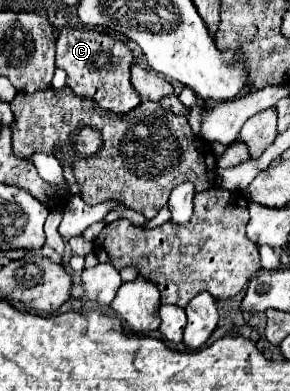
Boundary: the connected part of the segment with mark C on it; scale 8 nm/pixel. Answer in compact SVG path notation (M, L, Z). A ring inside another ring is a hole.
M64 27L58 33L56 67L62 67L68 73L66 85L78 97L94 99L100 107L108 111L128 113L142 101L130 83L130 65L132 65L132 51L120 39L114 39L106 33L98 33L88 27L82 29Z

